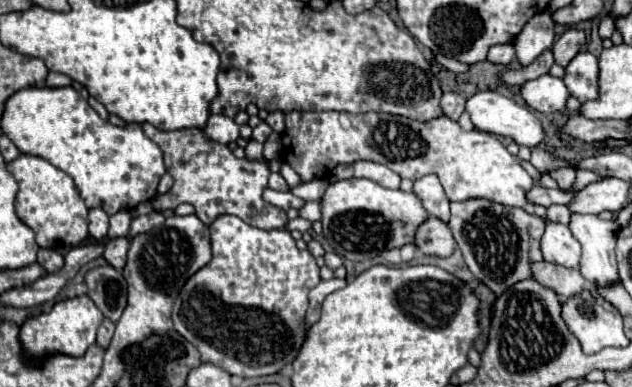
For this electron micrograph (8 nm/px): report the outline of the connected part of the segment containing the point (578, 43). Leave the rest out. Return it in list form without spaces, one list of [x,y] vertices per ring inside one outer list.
[[[567,29],[557,39],[557,43],[551,47],[555,63],[565,67],[583,49],[583,45],[585,45],[585,33],[579,31],[579,29]]]

